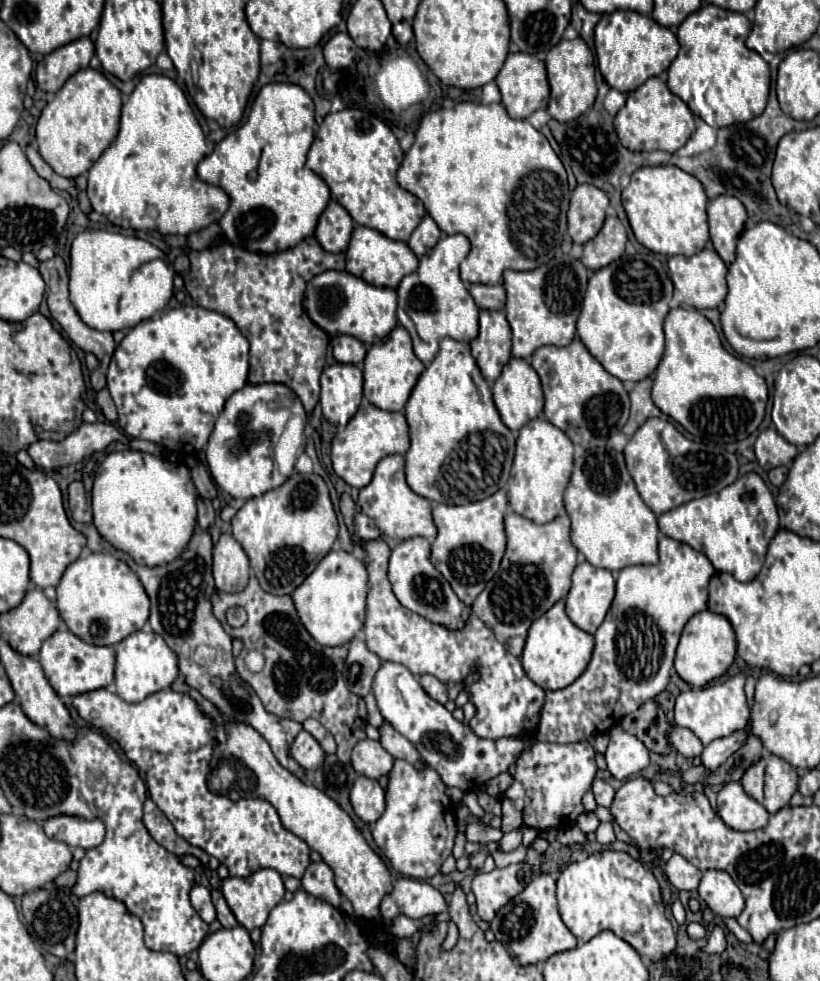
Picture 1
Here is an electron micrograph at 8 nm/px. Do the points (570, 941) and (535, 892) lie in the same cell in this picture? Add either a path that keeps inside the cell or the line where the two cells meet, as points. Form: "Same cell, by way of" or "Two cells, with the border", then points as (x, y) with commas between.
Same cell, by way of (547, 918)

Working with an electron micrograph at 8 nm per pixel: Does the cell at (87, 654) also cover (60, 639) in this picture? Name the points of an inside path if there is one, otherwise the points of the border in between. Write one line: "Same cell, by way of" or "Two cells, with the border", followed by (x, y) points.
Same cell, by way of (74, 640)

